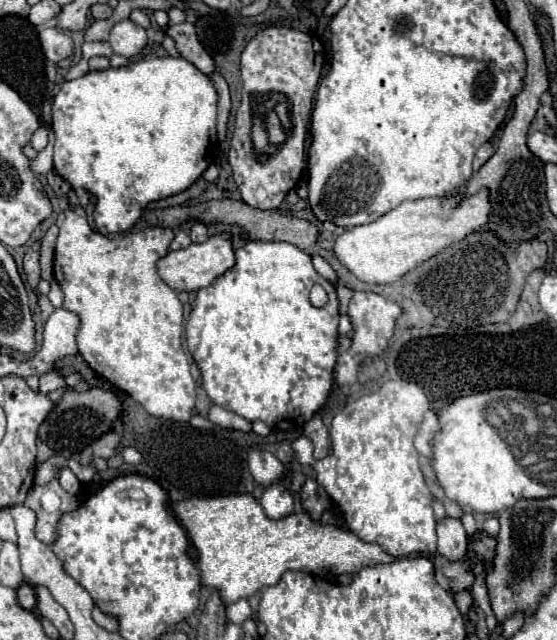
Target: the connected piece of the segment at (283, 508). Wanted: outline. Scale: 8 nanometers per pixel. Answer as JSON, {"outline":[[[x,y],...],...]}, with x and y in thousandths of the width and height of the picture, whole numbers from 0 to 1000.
{"outline":[[[506,750],[492,759],[485,759],[470,778],[467,778],[467,791],[470,797],[478,800],[481,809],[488,813],[503,813],[503,809],[513,809],[528,800],[528,778],[524,772],[517,769],[517,750]]]}

